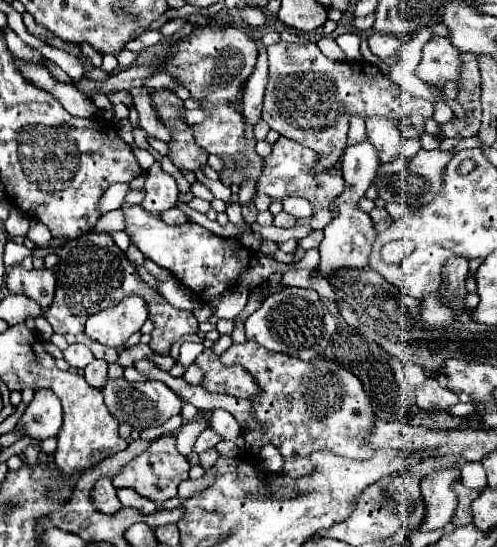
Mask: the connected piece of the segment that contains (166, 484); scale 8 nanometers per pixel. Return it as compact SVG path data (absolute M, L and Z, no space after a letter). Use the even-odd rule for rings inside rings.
M162 435L162 437L154 439L144 453L136 455L130 463L126 463L122 467L122 471L114 477L112 483L114 483L114 487L130 487L136 493L140 493L142 497L148 497L148 499L160 503L178 493L178 483L182 479L188 479L188 469L190 469L190 465L186 461L186 457L182 457L176 451L176 437Z

